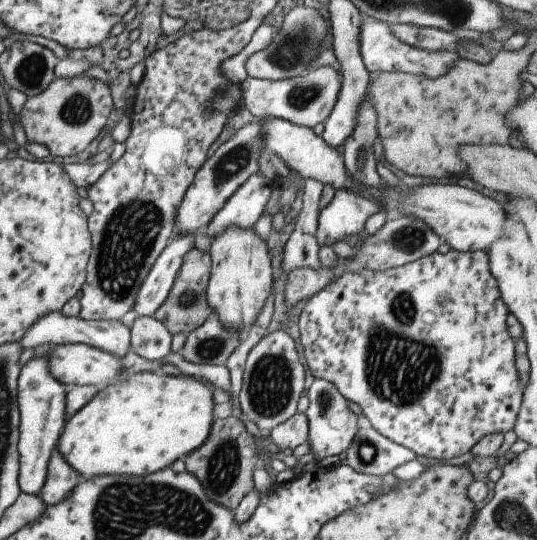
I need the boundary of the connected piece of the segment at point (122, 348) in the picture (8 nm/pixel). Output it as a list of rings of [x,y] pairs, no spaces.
[[[62,311],[51,312],[51,314],[45,314],[41,316],[29,330],[27,334],[20,339],[22,353],[25,354],[35,346],[40,344],[69,344],[69,343],[81,343],[87,346],[97,348],[97,350],[105,350],[113,356],[117,356],[119,360],[130,352],[130,329],[121,321],[115,320],[81,320],[77,317],[65,316]]]

